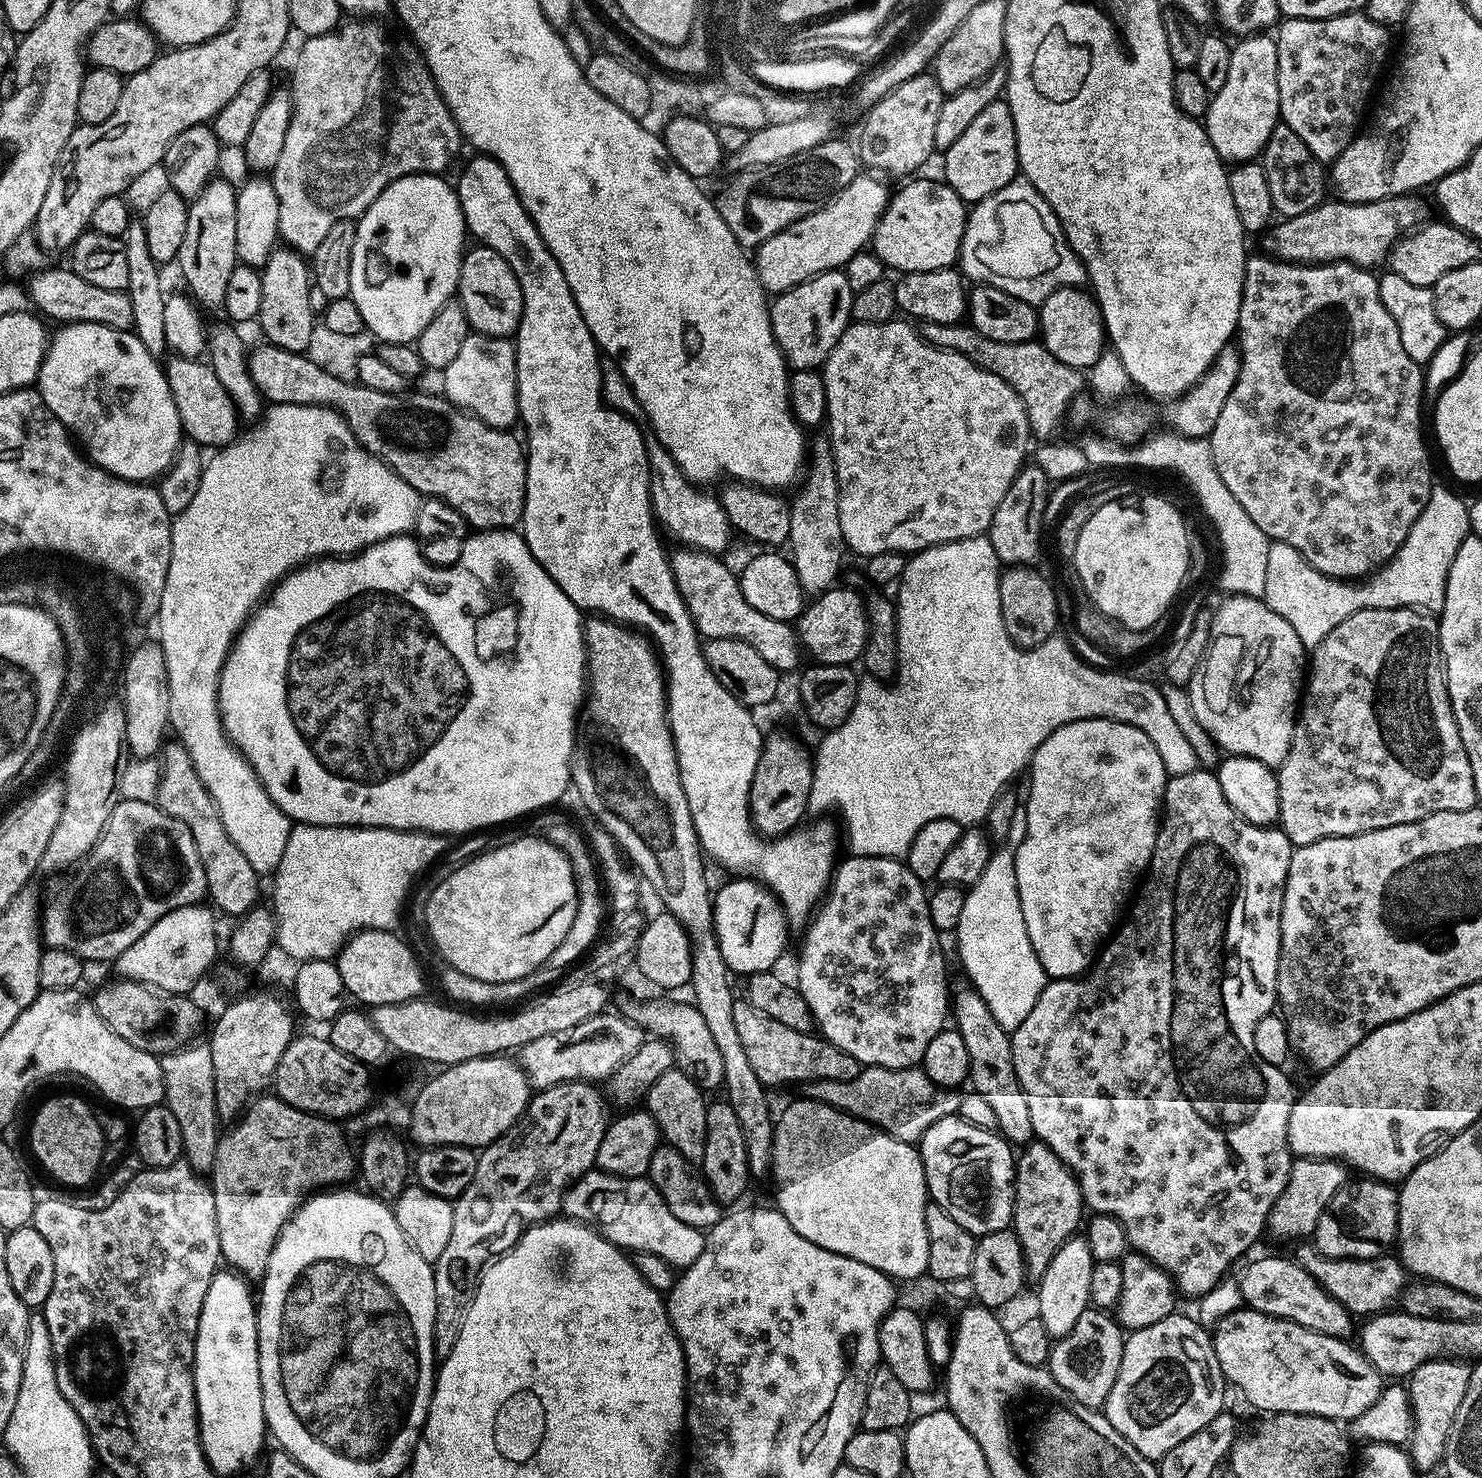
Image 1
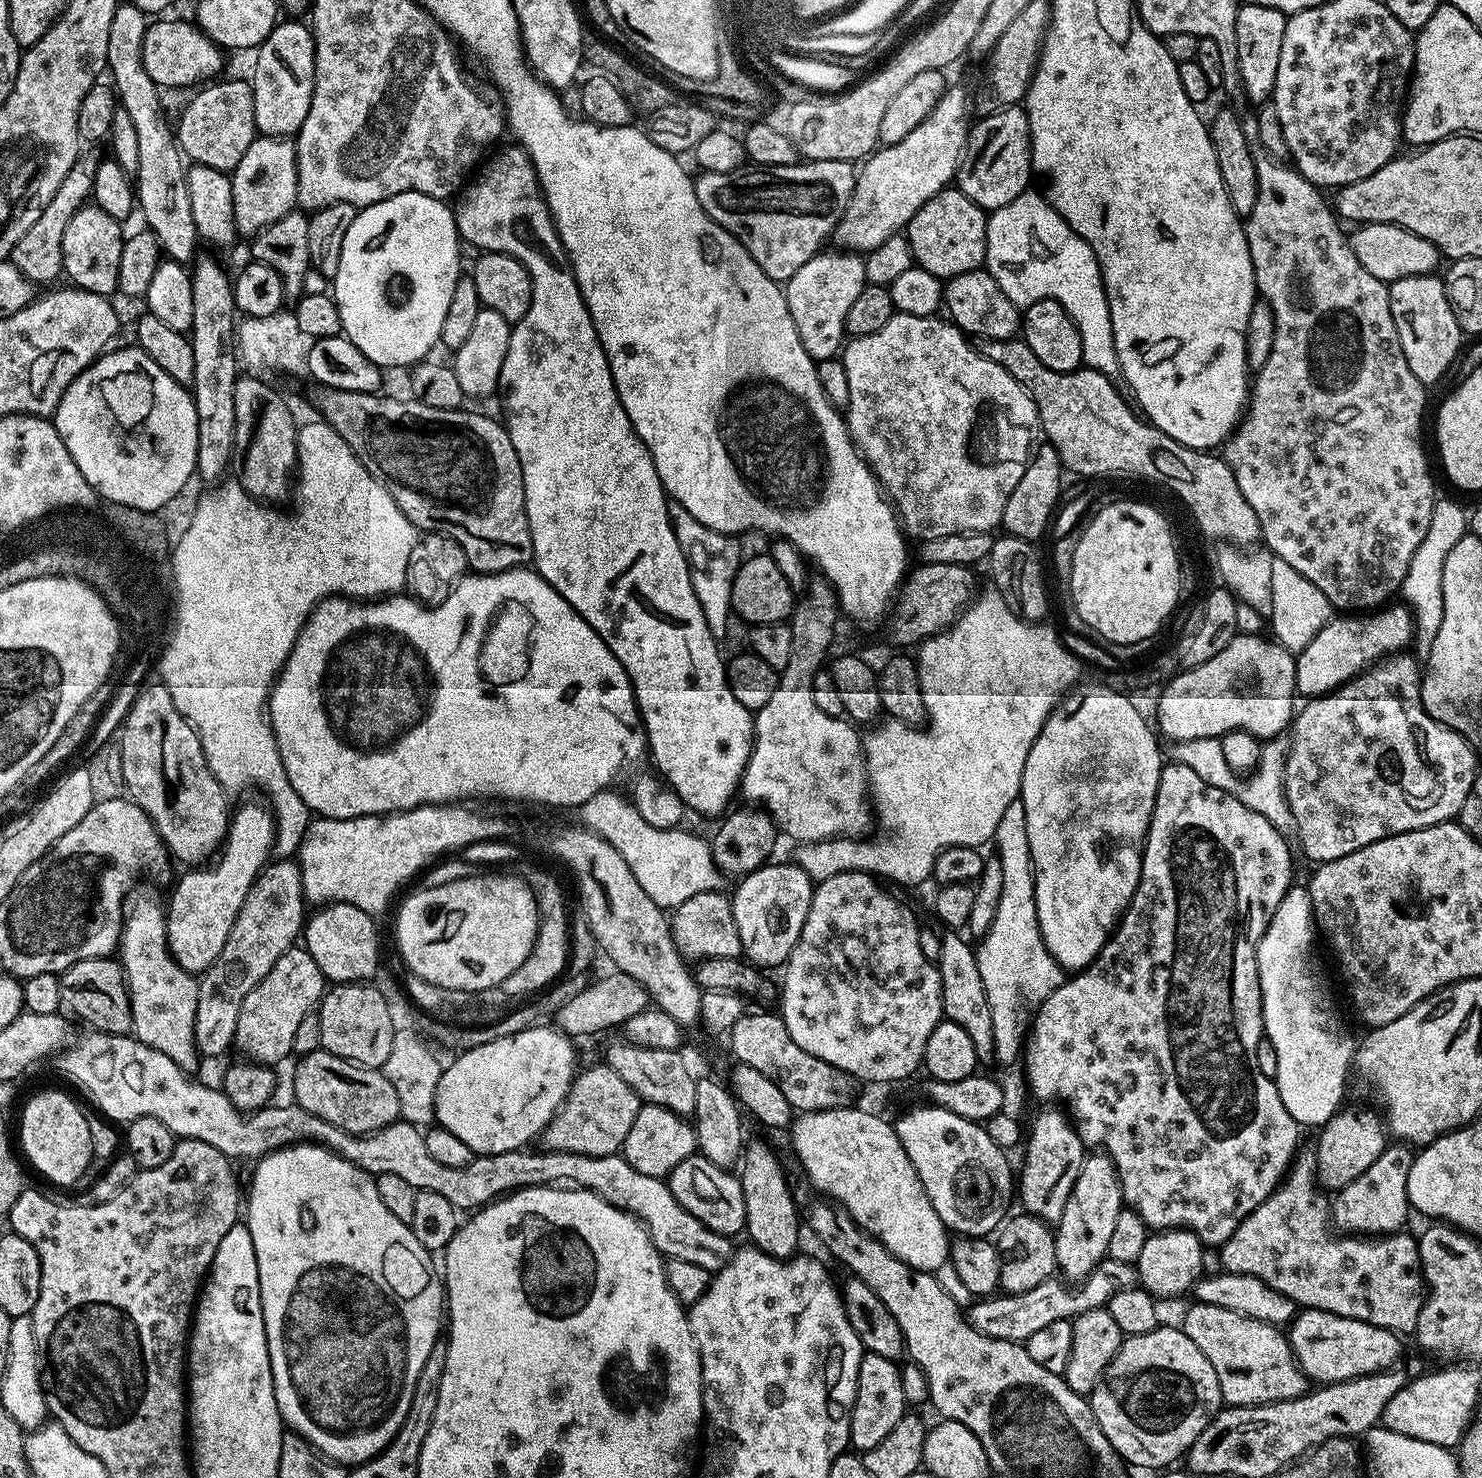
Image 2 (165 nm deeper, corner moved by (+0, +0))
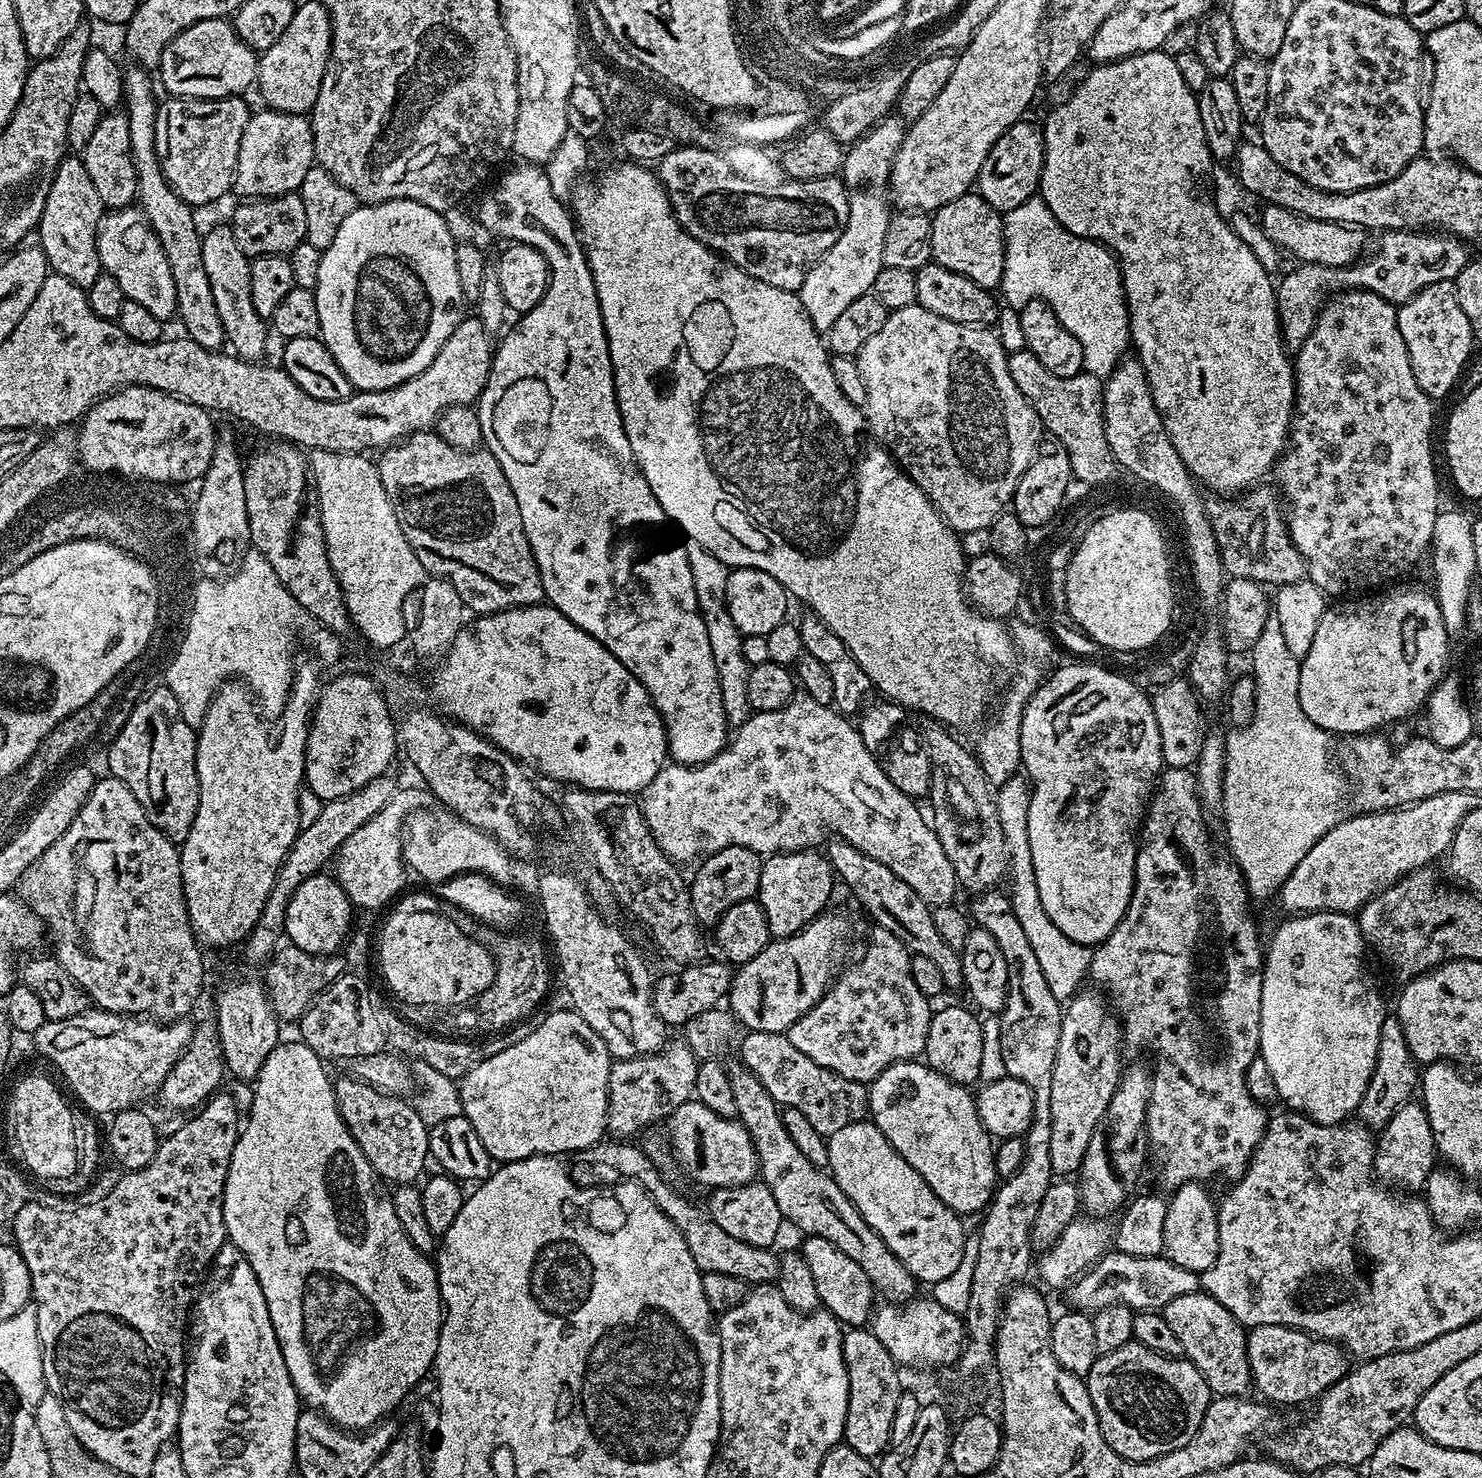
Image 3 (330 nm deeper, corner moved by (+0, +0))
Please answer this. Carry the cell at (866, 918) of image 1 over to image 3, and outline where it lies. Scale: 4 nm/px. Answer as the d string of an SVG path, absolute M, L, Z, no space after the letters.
M882 926L873 929L864 953L833 979L824 997L810 1011L802 1014L802 1018L798 1018L798 1022L794 1022L794 1026L790 1026L786 1033L790 1042L794 1042L794 1047L802 1050L806 1058L818 1062L818 1066L826 1066L826 1070L834 1070L834 1074L842 1074L842 1078L867 1085L892 1064L924 1056L926 1034L930 1030L934 1011L933 1005L928 1005L931 1004L929 997L918 990L914 974L910 974L912 956L906 945Z

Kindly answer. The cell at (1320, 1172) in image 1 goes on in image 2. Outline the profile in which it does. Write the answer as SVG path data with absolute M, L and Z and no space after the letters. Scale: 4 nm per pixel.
M1347 1108L1337 1112L1322 1125L1314 1147L1316 1179L1325 1190L1339 1190L1354 1182L1362 1170L1370 1170L1370 1165L1378 1162L1378 1154L1382 1154L1382 1150L1390 1143L1381 1113L1379 1116L1368 1108Z

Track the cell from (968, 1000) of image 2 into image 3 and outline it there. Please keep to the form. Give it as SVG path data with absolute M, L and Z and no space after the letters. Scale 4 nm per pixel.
M832 838L827 841L826 855L833 873L852 891L852 896L876 919L875 923L886 930L890 930L898 937L909 950L912 956L925 956L931 958L942 973L942 982L945 989L958 990L964 988L964 975L962 974L962 962L959 951L946 942L942 942L942 934L934 927L932 908L921 896L914 894L890 866L882 866L874 858L864 856L862 850L850 846L850 842L839 838Z

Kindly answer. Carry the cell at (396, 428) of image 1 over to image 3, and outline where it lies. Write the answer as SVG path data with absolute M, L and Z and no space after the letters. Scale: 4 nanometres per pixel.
M434 430L415 432L412 436L405 438L405 440L399 441L395 446L383 449L379 456L378 467L382 478L382 486L392 500L394 514L406 534L406 542L410 542L418 562L422 562L425 573L450 582L450 586L454 586L454 590L458 590L465 609L469 613L491 614L493 612L505 612L511 608L538 604L545 599L540 571L536 565L534 554L530 550L530 542L526 538L526 530L522 526L522 514L518 511L518 498L514 498L514 490L510 490L510 482L506 482L506 474L502 474L502 466L498 466L498 458L494 458L492 453L487 450L459 452L454 446L450 446L450 442L442 442L442 438Z

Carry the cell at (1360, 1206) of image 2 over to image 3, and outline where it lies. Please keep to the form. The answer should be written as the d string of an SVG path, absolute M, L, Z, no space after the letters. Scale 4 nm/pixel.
M1405 1102L1390 1118L1376 1140L1375 1175L1385 1185L1396 1190L1420 1190L1428 1181L1428 1175L1437 1167L1438 1153L1434 1142L1434 1130L1430 1130L1430 1118L1423 1103Z

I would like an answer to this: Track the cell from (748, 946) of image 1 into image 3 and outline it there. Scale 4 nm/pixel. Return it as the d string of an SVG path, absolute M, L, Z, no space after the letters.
M820 850L778 852L764 860L758 899L766 914L768 929L773 938L793 936L829 907L834 873L827 855Z

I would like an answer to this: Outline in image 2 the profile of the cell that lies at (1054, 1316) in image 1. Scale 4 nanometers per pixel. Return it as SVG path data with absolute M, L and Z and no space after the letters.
M1107 1154L1085 1155L1078 1182L1074 1182L1074 1190L1070 1190L1066 1210L1062 1210L1062 1218L1054 1228L1056 1266L1065 1281L1085 1280L1105 1260L1110 1237L1123 1204L1124 1195L1112 1159Z

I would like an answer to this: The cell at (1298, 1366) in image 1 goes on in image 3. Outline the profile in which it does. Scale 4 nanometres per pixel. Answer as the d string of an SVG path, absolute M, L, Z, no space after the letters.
M1201 1290L1174 1298L1174 1302L1162 1309L1162 1314L1174 1329L1178 1342L1182 1342L1184 1356L1200 1371L1202 1378L1206 1378L1206 1386L1213 1397L1249 1395L1253 1382L1246 1329L1236 1321L1234 1314L1230 1314L1230 1310L1226 1310L1226 1306L1222 1306L1222 1302Z

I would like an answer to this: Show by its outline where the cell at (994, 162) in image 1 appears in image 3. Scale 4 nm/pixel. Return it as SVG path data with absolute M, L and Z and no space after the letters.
M1022 118L1005 130L1002 138L994 142L990 154L986 154L986 162L982 162L980 177L975 183L978 195L986 202L990 202L990 206L994 206L1001 214L1014 210L1014 206L1022 206L1022 202L1037 195L1043 165L1043 127L1039 123L1031 124L1028 118Z

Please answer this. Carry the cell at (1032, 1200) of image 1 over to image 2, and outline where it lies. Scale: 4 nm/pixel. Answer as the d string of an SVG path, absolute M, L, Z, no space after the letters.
M1059 1107L1041 1108L1044 1109L1033 1118L1032 1129L1029 1132L1027 1129L1026 1139L1022 1144L1024 1165L1018 1168L1018 1204L1020 1200L1024 1207L1021 1209L1027 1215L1037 1216L1039 1220L1055 1226L1062 1218L1062 1210L1066 1210L1066 1202L1070 1198L1070 1190L1074 1190L1074 1182L1078 1182L1086 1146L1076 1133L1075 1123Z

